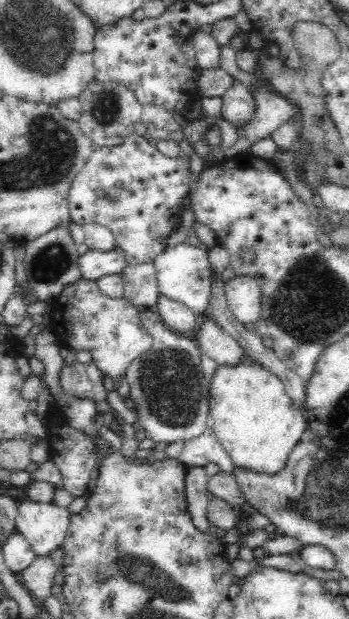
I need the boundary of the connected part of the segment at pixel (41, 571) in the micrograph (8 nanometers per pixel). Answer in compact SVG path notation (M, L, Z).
M49 556L38 557L17 574L19 581L26 586L34 599L45 600L51 595L50 589L56 575L56 566Z

